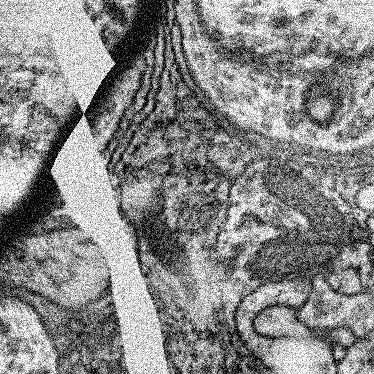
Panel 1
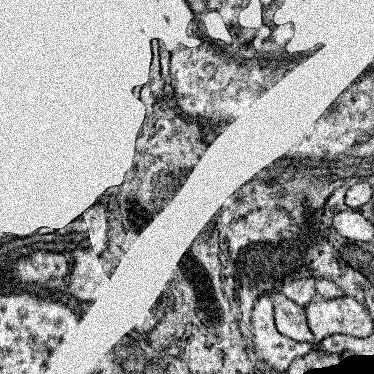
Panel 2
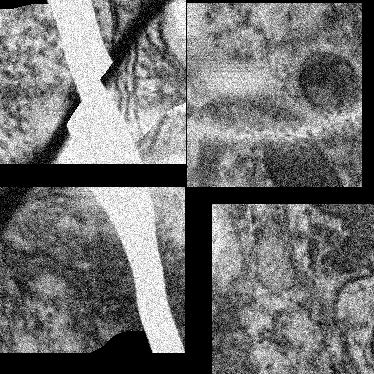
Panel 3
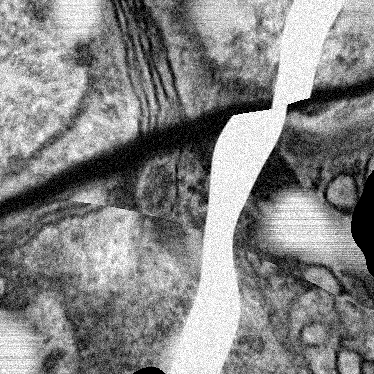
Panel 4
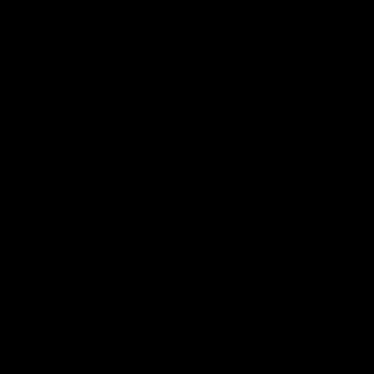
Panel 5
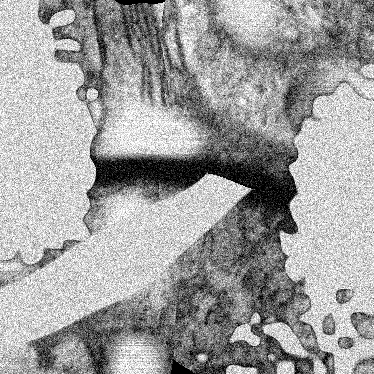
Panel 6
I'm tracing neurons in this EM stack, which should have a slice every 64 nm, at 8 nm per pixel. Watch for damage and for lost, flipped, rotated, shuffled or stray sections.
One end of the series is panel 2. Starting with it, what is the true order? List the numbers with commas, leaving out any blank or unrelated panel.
2, 1, 4, 6, 3

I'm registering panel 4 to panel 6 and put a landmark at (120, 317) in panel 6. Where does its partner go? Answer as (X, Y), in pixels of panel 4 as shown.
(95, 279)

